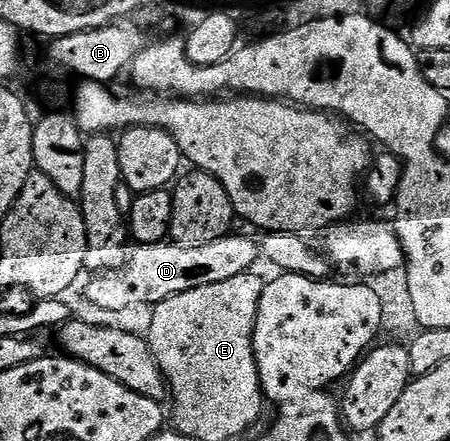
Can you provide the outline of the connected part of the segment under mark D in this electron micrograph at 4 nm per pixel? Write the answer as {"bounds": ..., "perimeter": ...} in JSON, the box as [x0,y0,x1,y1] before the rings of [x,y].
{"bounds":[88,235,262,313],"perimeter":[[[225,235],[198,247],[175,243],[137,244],[131,250],[130,260],[120,269],[106,269],[93,276],[96,278],[88,285],[88,301],[108,313],[124,313],[139,305],[155,307],[194,287],[210,287],[235,277],[243,277],[256,260],[261,260],[262,249],[248,237],[232,236]]]}

